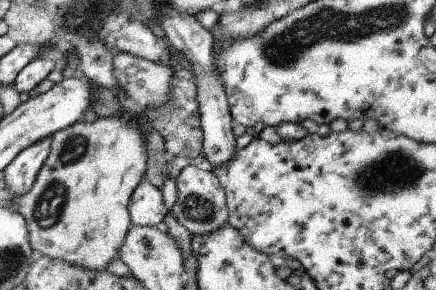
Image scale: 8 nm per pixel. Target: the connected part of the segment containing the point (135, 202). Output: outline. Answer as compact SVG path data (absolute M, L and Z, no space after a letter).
M141 179L133 190L127 209L131 225L139 227L155 226L169 213L163 206L160 189L146 179Z

